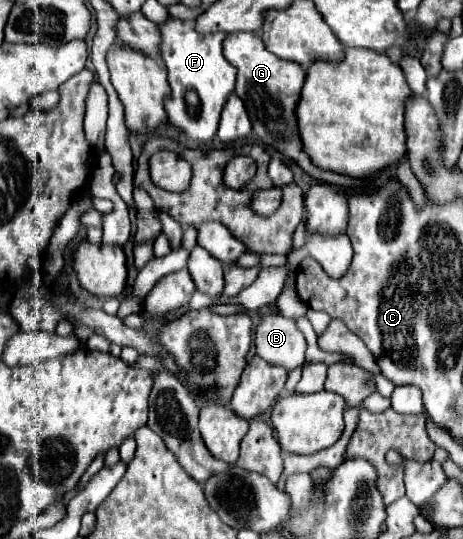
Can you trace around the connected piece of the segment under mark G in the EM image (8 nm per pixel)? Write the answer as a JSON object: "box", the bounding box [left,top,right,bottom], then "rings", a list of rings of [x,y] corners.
{"box":[223,32,357,186],"rings":[[[255,32],[227,34],[227,38],[223,42],[223,56],[227,58],[227,62],[231,66],[235,66],[239,70],[237,72],[235,94],[243,100],[243,104],[245,104],[245,108],[249,112],[249,118],[253,122],[253,132],[255,132],[255,136],[261,138],[263,144],[269,144],[269,146],[277,148],[281,154],[293,158],[307,174],[311,174],[317,180],[325,180],[325,182],[337,184],[337,186],[353,186],[353,184],[357,184],[357,180],[353,180],[353,178],[315,168],[309,162],[307,154],[301,150],[297,124],[295,124],[295,112],[293,112],[295,104],[299,100],[299,94],[301,94],[303,80],[305,80],[305,70],[299,64],[281,60],[279,56],[269,52],[263,46],[261,36],[255,34]]]}

